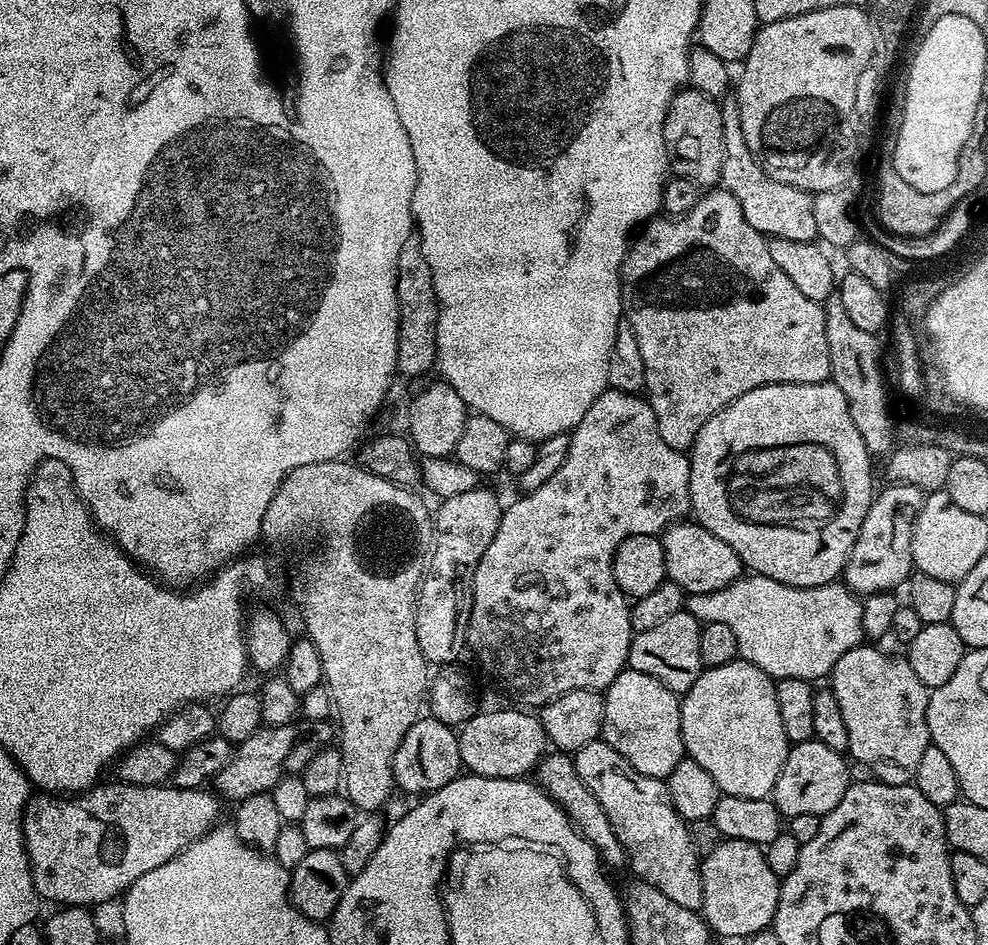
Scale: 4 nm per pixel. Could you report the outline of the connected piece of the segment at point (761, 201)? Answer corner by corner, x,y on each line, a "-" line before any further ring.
735,95
724,97
720,104
720,113
724,139
724,161
720,178
723,187
734,194
734,198
738,198
738,206
742,206
746,222
750,222
750,226
754,226
754,230
758,230
766,238
786,238
790,242
815,241
817,235
813,193
798,190
798,186
786,186
786,182
778,182
778,178
770,178
770,174
762,170
750,146
746,146
746,134
742,134
740,121
740,103
736,101

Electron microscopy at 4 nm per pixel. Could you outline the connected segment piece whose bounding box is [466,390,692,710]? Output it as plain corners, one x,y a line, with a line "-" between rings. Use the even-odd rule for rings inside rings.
604,390
596,397
596,401
586,410
582,422
572,429
567,437
566,462
558,466
558,471
538,490
534,490
534,502
600,502
600,486
610,486
610,476
624,476
624,444
632,444
636,440
636,432
640,430
640,524
512,524
512,512
516,512
516,507
509,503
501,511
500,521
498,522
498,534
494,534
494,542
486,546
486,554
482,554
482,562
478,562
478,570
474,570
474,582
472,583
472,609
468,619
468,634
466,637
467,647
472,648
476,655
476,660
513,696
516,701
524,706
531,706
539,710
545,704
549,704
555,696
566,694
570,690
590,690
591,692
600,692
607,690
610,682
618,678
618,674
623,672
628,662
628,651
632,645
633,630
632,617
630,615
630,600
625,596
623,590
614,582
614,554
618,546
626,538
634,534
646,534
647,536
660,536
665,528
672,524
679,524
692,511
690,502
690,466
688,465
688,456
684,452
674,450
674,446
669,446
662,439
662,434
658,434
658,422
656,416
651,412
646,414
646,400
643,395
630,394
626,392
617,392

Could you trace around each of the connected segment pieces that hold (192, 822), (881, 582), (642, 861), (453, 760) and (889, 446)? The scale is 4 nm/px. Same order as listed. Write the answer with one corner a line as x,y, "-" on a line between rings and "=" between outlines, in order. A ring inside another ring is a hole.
115,783
105,788
93,786
75,798
36,794
29,799
24,809
24,845
32,867
32,881
41,901
56,904
52,906
93,906
104,904
116,895
117,899
135,880
142,878
142,874
170,862
170,858
217,827
222,800
211,791
159,784
=
889,483
875,493
872,504
866,510
866,518
862,522
862,530
854,542
854,550
850,550
850,558
846,562
842,573
843,583
847,584
851,592
861,597
872,596
875,592
892,592
903,585
914,571
912,563
912,526
916,523
916,516
920,507
924,505
925,493
918,486
909,484
=
603,738
582,746
582,750
574,753
576,769
582,782
602,802
602,810
606,810
606,818
610,818
610,826
614,826
614,834
618,834
618,842
628,855
628,868
636,871
643,883
654,886
678,902
678,906
686,906
686,910
700,912
702,909
702,878
700,877
701,857
696,855
689,825
674,810
674,802
670,802
668,785
646,774
638,774
618,750
610,747
=
428,714
406,730
406,738
402,738
392,763
392,779
399,791
401,788
404,792
420,792
416,794
437,792
461,775
458,732
448,724
451,723
=
839,291
832,292
822,302
826,318
826,346
830,357
830,380
848,400
851,421
862,435
870,456
887,457
895,447
895,423
888,410
888,386
882,367
882,344
870,331
861,330
843,309

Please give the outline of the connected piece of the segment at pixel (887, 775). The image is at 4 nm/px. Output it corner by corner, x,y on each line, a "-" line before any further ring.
861,646
846,650
842,658
832,668
830,687
834,698
838,698
838,707
842,709
842,718
846,721
848,735
847,755
853,761
865,764
875,779
883,784
907,784
915,777
922,753
928,749
930,739
927,726
927,702
930,689
914,674
910,662
903,655
887,656
879,652
879,647

